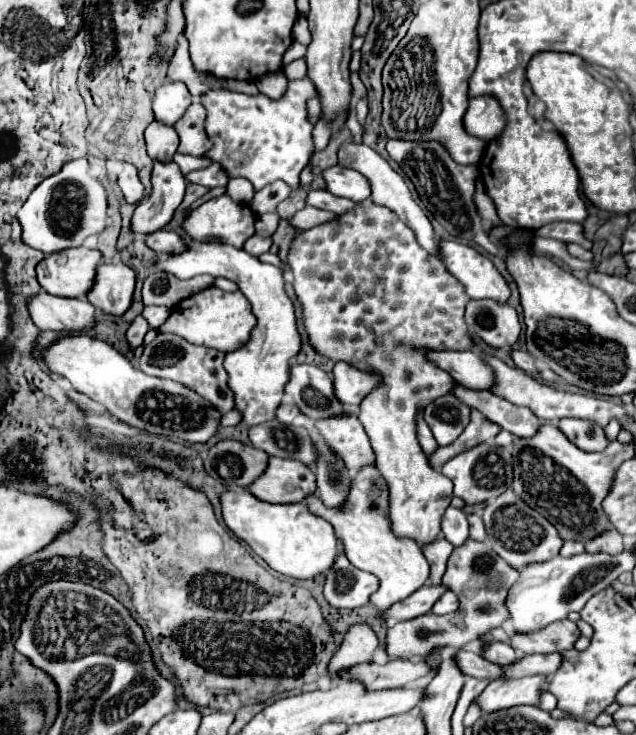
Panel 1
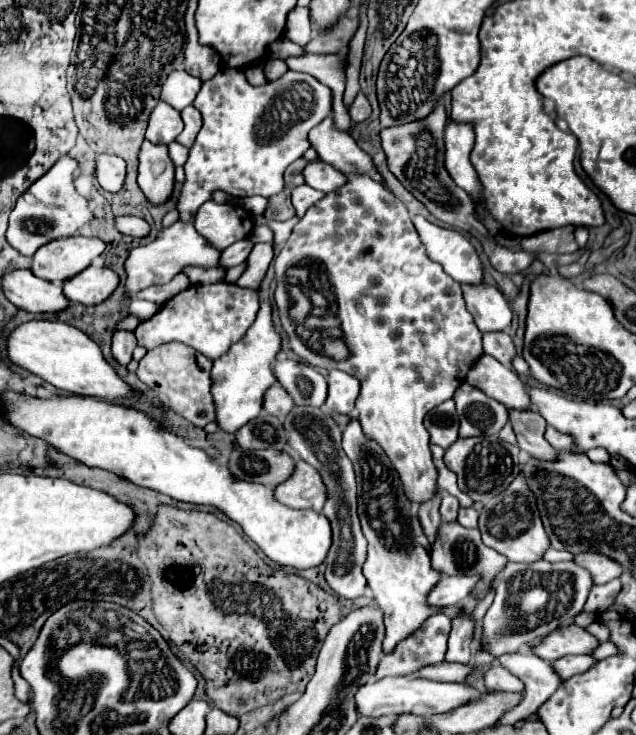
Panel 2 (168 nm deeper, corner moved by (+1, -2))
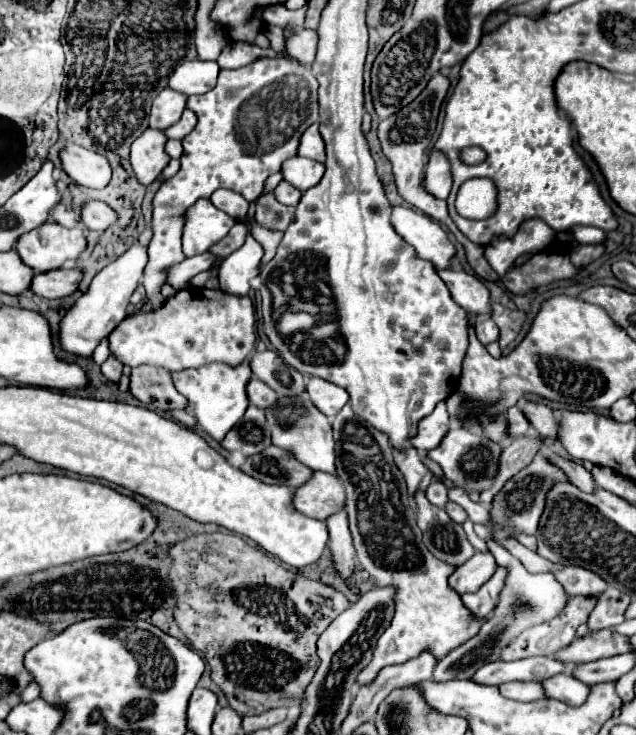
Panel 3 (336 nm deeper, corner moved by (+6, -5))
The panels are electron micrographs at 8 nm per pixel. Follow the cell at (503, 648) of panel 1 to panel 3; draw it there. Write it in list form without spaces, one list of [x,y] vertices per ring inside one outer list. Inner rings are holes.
[[[556,674],[554,678],[542,680],[540,684],[542,684],[544,694],[548,698],[558,698],[558,700],[572,704],[572,706],[582,704],[588,696],[588,686],[580,684],[580,680],[572,678],[570,674]]]

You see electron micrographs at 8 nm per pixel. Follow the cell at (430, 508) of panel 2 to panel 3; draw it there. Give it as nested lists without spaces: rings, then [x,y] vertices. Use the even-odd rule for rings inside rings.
[[[408,448],[408,452],[396,452],[396,464],[400,466],[400,472],[406,478],[410,496],[414,496],[418,490],[426,492],[434,474],[422,464],[422,460],[418,458],[418,452],[414,448]]]

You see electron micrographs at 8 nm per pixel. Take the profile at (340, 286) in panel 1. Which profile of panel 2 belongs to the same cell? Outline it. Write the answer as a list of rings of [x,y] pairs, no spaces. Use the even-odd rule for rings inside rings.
[[[347,175],[343,189],[325,193],[325,197],[311,205],[293,227],[291,237],[275,259],[275,281],[275,309],[279,311],[281,327],[289,339],[291,351],[313,367],[341,369],[359,379],[361,391],[355,409],[363,431],[385,449],[413,503],[433,497],[437,489],[437,469],[431,459],[429,433],[423,425],[423,417],[427,411],[453,397],[475,359],[483,355],[483,347],[481,331],[477,329],[471,313],[465,309],[461,285],[453,281],[441,265],[433,263],[425,255],[425,247],[419,241],[405,203],[369,175]],[[305,259],[323,263],[333,287],[339,309],[339,325],[331,327],[331,331],[297,329],[289,317],[291,303],[285,299],[289,297],[285,291],[285,271]]]

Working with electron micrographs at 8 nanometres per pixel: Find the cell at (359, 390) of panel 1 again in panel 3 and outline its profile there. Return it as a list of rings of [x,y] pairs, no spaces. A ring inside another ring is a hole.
[[[310,378],[306,392],[316,408],[320,408],[320,412],[324,412],[328,418],[334,418],[336,412],[340,412],[350,398],[344,388],[322,378]]]

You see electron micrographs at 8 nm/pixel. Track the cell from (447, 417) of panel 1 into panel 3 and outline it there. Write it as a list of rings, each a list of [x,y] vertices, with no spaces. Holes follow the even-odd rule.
[[[440,402],[430,416],[420,420],[418,424],[418,434],[412,438],[412,446],[420,452],[430,452],[436,448],[436,444],[442,442],[442,438],[450,430],[450,416],[446,410],[446,402]]]

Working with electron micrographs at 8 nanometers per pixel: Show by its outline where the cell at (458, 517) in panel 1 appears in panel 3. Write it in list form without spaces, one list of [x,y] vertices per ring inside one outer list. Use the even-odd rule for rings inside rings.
[[[432,480],[432,484],[428,486],[428,490],[426,490],[426,498],[434,504],[434,506],[438,506],[438,508],[444,508],[446,504],[448,504],[448,496],[446,496],[446,486],[442,484],[442,482],[436,482],[436,480]]]

